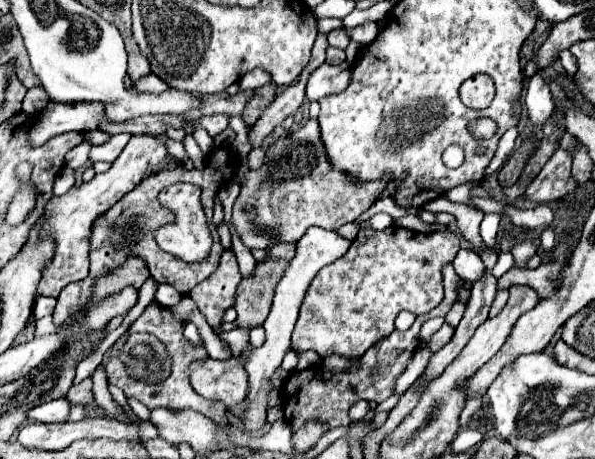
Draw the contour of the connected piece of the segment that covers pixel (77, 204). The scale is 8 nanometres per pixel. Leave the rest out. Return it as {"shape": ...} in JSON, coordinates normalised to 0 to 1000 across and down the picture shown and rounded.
{"shape":[[[222,294],[222,303],[215,307],[202,342],[188,355],[185,373],[161,381],[151,399],[124,403],[104,429],[87,429],[77,442],[77,481],[67,499],[67,512],[87,521],[94,538],[91,538],[87,569],[71,590],[71,608],[61,625],[61,647],[67,643],[97,647],[114,617],[145,608],[151,508],[155,508],[158,477],[165,477],[165,468],[175,468],[198,434],[205,434],[212,420],[222,416],[225,399],[235,399],[252,373],[262,373],[272,355],[279,355],[282,368],[306,359],[303,351],[286,351],[286,338],[272,307],[262,307],[255,294]]]}

